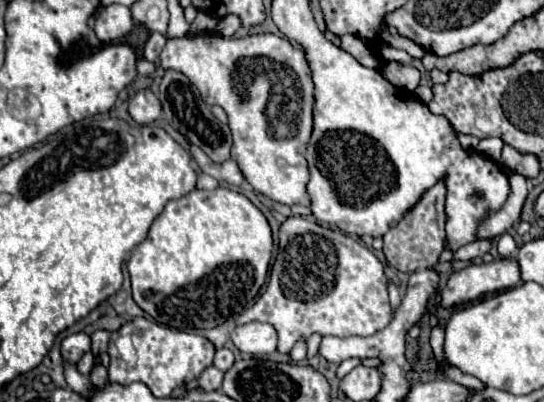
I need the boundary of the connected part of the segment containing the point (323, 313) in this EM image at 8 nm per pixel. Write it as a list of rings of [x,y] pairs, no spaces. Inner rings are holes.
[[[289,217],[281,225],[279,257],[271,267],[269,285],[255,305],[239,317],[239,323],[271,323],[279,335],[279,351],[289,353],[297,339],[307,339],[311,333],[373,335],[387,327],[391,315],[383,265],[365,245],[305,217]]]

